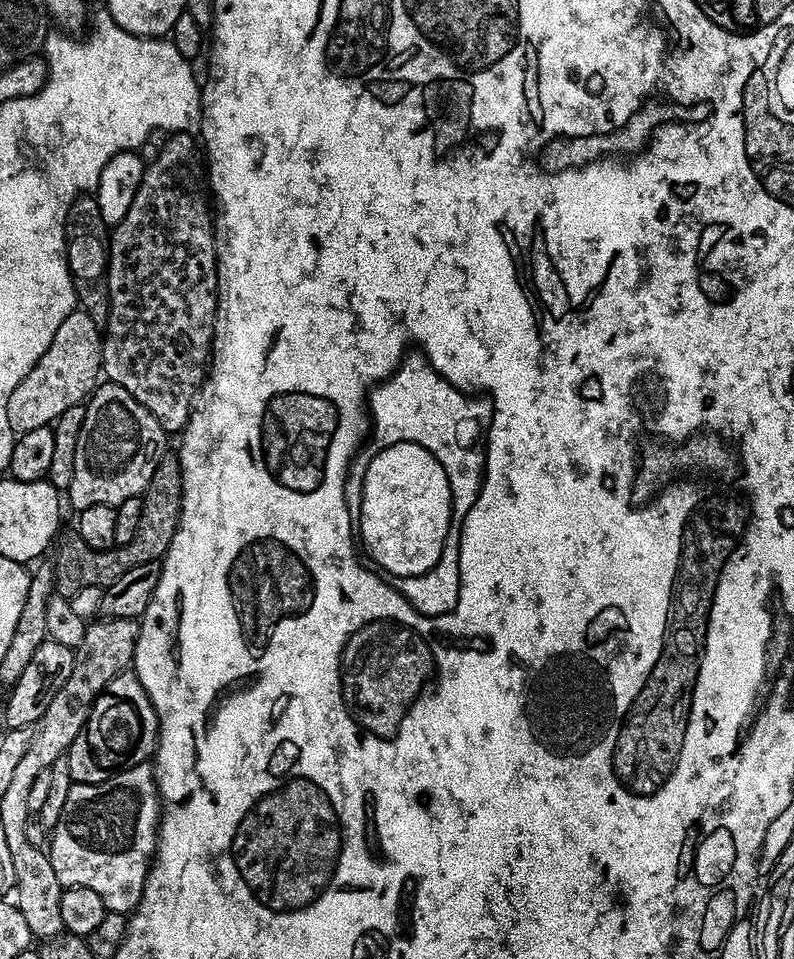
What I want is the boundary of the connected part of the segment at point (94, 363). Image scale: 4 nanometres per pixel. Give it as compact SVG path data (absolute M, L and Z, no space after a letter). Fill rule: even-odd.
M77 310L70 313L66 322L58 326L58 334L54 334L54 342L50 342L46 354L42 354L34 370L30 370L30 374L26 374L26 378L14 386L14 394L10 394L6 418L10 418L12 431L19 434L47 428L55 425L62 410L70 410L70 406L75 404L84 404L102 376L101 347L101 325L94 323L90 314L85 312Z

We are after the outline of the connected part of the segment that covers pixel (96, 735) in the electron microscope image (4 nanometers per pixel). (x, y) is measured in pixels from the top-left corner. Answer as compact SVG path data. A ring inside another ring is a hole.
M135 671L118 674L104 687L90 710L86 726L70 746L67 757L73 781L78 784L106 782L106 778L125 772L130 766L145 763L155 753L159 735L156 711Z

